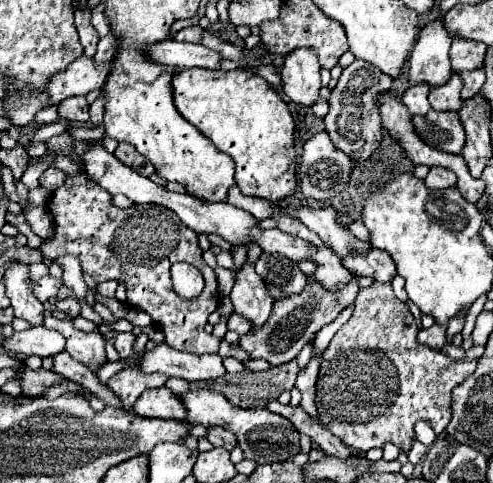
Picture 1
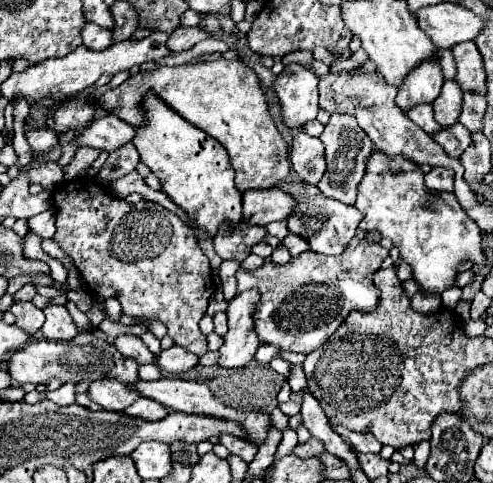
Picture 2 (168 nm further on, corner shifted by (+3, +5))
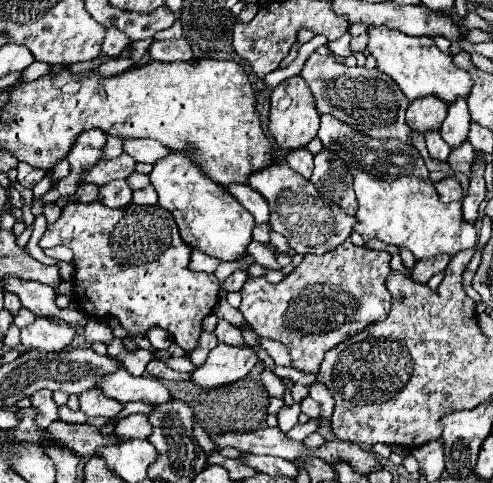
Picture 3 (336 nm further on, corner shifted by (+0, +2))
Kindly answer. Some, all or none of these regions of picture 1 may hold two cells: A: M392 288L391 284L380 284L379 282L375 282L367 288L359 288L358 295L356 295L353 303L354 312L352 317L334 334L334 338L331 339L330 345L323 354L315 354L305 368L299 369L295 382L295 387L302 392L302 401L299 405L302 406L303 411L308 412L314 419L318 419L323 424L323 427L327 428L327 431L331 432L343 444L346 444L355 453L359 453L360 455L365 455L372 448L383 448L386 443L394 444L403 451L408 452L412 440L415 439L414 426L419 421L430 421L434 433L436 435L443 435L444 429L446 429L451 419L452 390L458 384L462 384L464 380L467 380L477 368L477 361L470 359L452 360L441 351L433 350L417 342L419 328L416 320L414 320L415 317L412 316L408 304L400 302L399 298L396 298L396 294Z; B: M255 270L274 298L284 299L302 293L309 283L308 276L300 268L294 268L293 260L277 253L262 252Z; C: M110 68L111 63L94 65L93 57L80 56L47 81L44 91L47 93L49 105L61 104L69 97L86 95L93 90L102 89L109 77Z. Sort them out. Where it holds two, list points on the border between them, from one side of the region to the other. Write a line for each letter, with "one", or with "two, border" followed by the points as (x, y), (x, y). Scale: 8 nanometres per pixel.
A: two, border (323, 354), (315, 382), (314, 404), (318, 418)
B: one
C: one

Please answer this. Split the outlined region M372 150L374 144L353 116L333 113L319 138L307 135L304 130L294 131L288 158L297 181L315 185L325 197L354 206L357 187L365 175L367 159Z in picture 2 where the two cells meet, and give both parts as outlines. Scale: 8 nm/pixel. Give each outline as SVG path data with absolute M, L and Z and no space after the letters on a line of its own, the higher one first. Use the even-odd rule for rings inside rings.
M346 113L330 114L329 124L325 126L318 139L324 146L326 171L316 187L325 197L354 206L357 187L365 175L367 159L374 150L374 144L353 116Z
M304 130L294 131L288 158L291 171L295 173L297 181L317 186L317 183L323 178L323 173L326 171L324 146L318 137L307 135Z

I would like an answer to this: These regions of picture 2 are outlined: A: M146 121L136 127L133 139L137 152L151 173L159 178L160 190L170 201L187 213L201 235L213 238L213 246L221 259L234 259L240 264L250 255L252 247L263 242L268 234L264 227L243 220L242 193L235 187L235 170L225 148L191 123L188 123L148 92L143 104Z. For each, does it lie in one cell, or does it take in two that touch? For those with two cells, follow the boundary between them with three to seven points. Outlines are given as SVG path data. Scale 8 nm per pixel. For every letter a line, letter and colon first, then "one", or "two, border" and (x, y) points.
A: two, border (242, 220), (228, 226), (223, 226), (214, 238)

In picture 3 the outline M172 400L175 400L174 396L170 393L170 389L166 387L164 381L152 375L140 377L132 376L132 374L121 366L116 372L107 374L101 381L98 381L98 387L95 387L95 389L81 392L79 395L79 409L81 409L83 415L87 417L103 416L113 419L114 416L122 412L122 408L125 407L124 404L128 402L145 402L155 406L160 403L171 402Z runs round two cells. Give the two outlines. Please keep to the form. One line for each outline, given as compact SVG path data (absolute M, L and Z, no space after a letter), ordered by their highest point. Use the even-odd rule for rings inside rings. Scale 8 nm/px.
M123 366L98 381L98 387L106 394L106 397L115 398L115 401L122 404L137 401L155 406L175 400L170 389L161 379L152 375L132 376Z
M99 387L93 390L86 390L79 395L79 409L83 411L83 415L87 417L103 416L113 419L114 416L122 412L124 404L115 401L115 398L106 397Z

